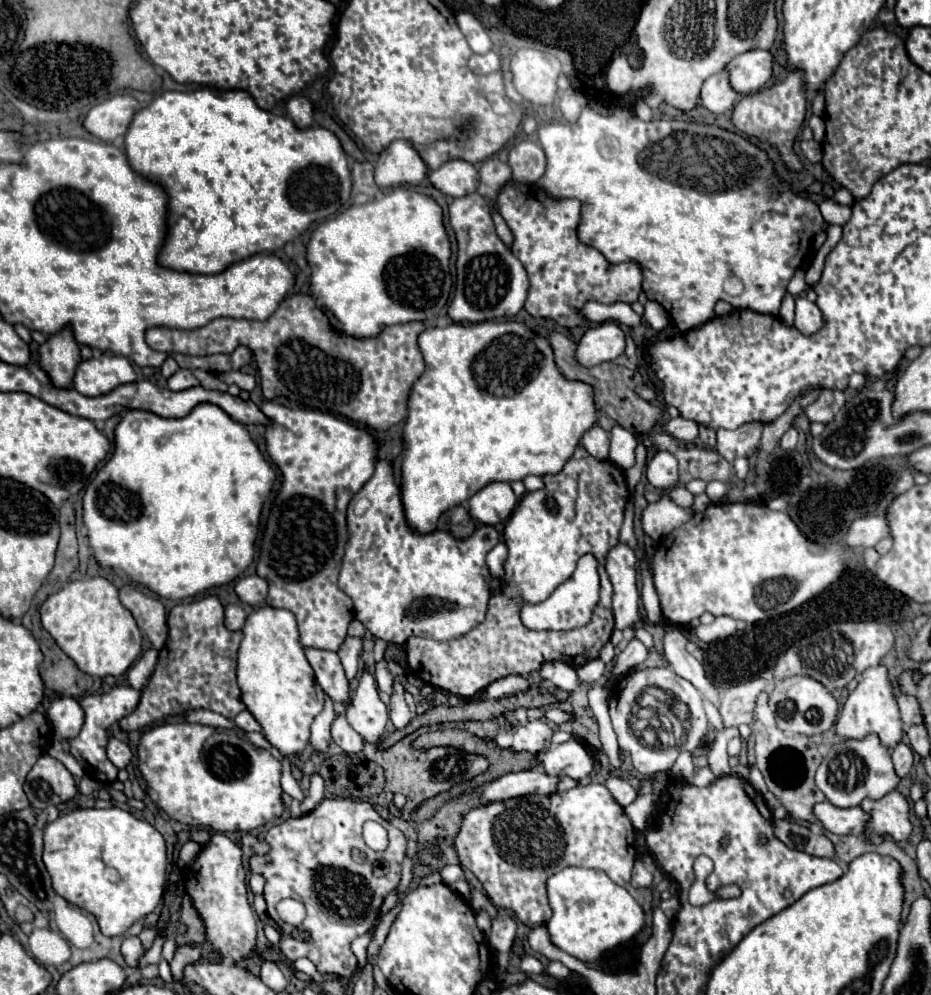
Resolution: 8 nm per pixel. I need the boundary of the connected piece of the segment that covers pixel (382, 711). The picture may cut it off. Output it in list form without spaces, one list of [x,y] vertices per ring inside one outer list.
[[[364,666],[360,686],[354,692],[352,700],[346,704],[348,724],[368,742],[376,744],[385,735],[388,720],[386,705],[378,698],[374,678],[368,676],[368,668]]]

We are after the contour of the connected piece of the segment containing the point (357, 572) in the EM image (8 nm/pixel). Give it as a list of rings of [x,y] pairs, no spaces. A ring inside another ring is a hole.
[[[378,460],[372,478],[350,500],[348,530],[350,540],[346,544],[338,586],[352,598],[356,620],[360,620],[376,638],[394,644],[404,644],[410,636],[452,640],[466,634],[486,618],[488,600],[492,596],[492,584],[486,578],[486,554],[498,544],[498,532],[492,526],[478,528],[468,540],[456,540],[442,530],[414,534],[406,524],[400,488],[394,484],[390,462]],[[360,500],[366,500],[366,508],[358,514],[356,504]]]

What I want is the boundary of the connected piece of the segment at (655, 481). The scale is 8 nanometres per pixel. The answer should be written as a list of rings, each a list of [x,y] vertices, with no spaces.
[[[656,452],[656,456],[648,462],[646,470],[648,482],[654,488],[670,490],[678,484],[678,462],[670,452]]]

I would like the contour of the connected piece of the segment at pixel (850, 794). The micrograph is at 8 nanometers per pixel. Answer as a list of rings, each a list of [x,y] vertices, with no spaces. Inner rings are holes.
[[[876,734],[866,736],[864,740],[840,740],[832,744],[816,772],[816,786],[826,794],[828,802],[838,808],[860,806],[864,798],[880,800],[888,792],[896,790],[900,780],[902,778],[896,776],[892,764],[890,748],[884,748]]]

